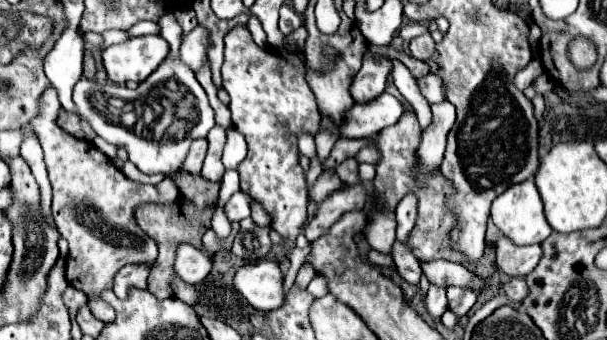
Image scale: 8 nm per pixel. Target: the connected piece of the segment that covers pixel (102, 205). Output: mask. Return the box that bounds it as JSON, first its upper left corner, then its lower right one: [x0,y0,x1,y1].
[31,87,179,297]

